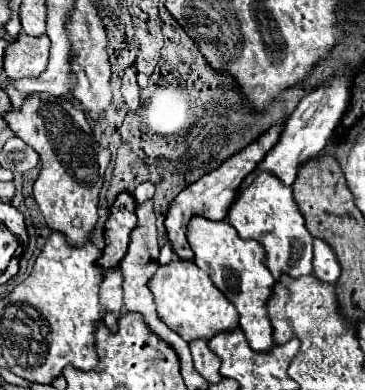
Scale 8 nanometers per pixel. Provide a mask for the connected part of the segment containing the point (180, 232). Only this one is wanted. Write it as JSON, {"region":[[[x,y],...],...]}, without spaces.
{"region":[[[278,123],[274,127],[270,127],[268,131],[264,131],[264,135],[260,135],[256,141],[252,141],[246,149],[234,153],[230,159],[226,159],[218,169],[202,175],[196,183],[192,183],[190,187],[186,187],[172,203],[170,203],[170,211],[166,217],[166,231],[168,231],[168,239],[176,251],[178,257],[182,259],[192,259],[192,251],[190,245],[186,241],[186,225],[190,221],[192,215],[202,215],[208,219],[224,219],[226,211],[230,209],[230,205],[236,201],[238,189],[244,181],[244,177],[248,173],[252,173],[256,169],[256,165],[264,159],[264,155],[274,147],[274,143],[278,143],[280,135],[282,135],[284,123]]]}

